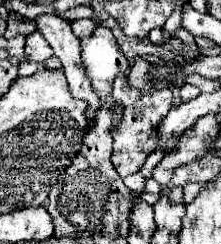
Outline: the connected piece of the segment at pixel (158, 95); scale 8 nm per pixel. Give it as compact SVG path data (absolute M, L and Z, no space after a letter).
M126 75L122 77L116 77L114 79L114 85L112 85L112 97L116 99L116 105L122 109L122 119L120 123L116 123L112 127L112 139L114 139L114 151L112 151L112 165L114 169L118 171L118 175L124 179L132 173L138 173L138 169L144 165L146 157L158 149L158 125L160 121L164 119L164 115L170 111L170 103L172 103L172 91L170 89L160 89L160 91L154 91L154 93L142 93L140 89L134 89L128 81L126 81Z

